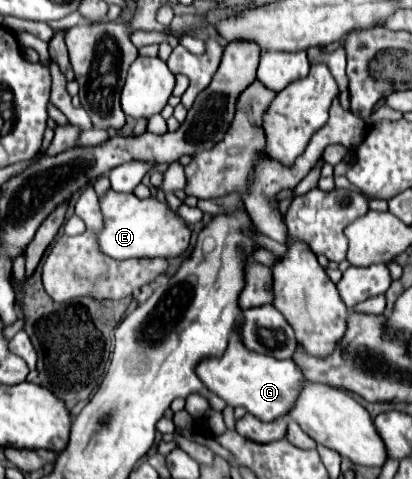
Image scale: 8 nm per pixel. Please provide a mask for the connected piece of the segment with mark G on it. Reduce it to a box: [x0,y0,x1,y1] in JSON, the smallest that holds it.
[196,324,304,422]

